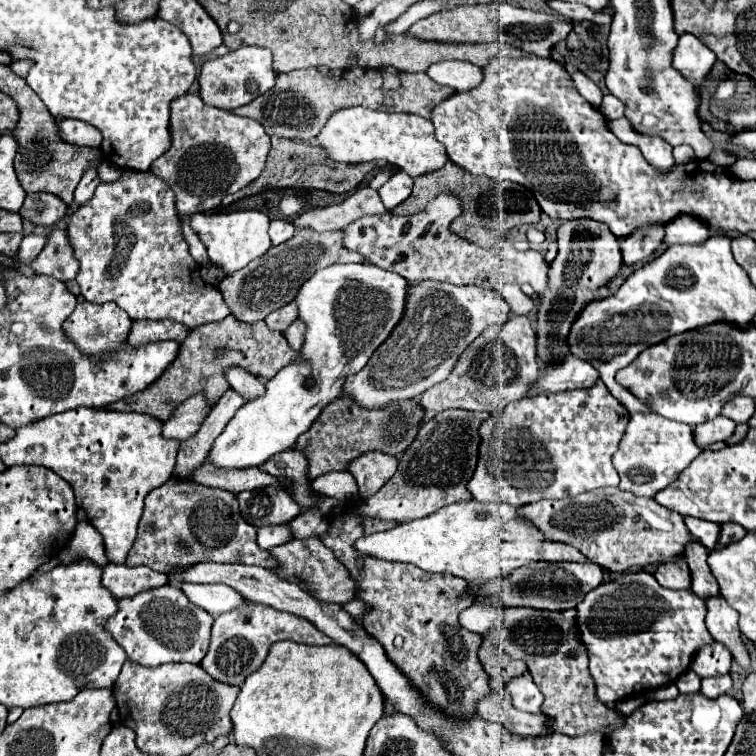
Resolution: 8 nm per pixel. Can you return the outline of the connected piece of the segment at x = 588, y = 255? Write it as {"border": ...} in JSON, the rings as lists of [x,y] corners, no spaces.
{"border":[[[590,219],[566,221],[558,229],[558,255],[550,265],[550,283],[548,291],[538,295],[536,303],[536,355],[542,365],[562,363],[568,351],[568,331],[576,321],[576,315],[596,299],[596,293],[602,285],[610,283],[622,267],[620,241],[610,233],[604,223]]]}

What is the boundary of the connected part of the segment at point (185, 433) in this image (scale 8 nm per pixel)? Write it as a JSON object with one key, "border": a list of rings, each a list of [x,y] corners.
{"border":[[[196,393],[196,395],[188,397],[184,403],[180,403],[172,411],[170,419],[162,423],[164,439],[186,441],[200,429],[200,423],[204,423],[210,409],[212,409],[212,405],[206,401],[204,393]]]}

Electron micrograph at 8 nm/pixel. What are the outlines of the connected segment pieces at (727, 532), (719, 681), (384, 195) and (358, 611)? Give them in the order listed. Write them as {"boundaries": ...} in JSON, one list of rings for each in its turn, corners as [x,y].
{"boundaries":[[[[724,523],[724,525],[720,525],[720,527],[722,527],[720,545],[728,545],[728,543],[734,543],[734,541],[740,541],[740,539],[746,535],[744,527],[740,527],[740,525],[736,525],[736,523]]],[[[720,675],[720,677],[710,677],[710,679],[702,679],[702,693],[710,699],[724,695],[728,689],[732,687],[732,679],[730,675]]],[[[404,171],[392,175],[392,177],[378,189],[378,195],[380,195],[384,207],[386,207],[388,211],[392,211],[396,205],[400,205],[402,201],[406,201],[406,199],[410,197],[410,193],[412,193],[412,183],[414,183],[414,179],[412,179],[408,173],[404,173]]],[[[354,599],[352,603],[344,603],[344,607],[342,607],[346,613],[350,613],[354,619],[358,619],[360,621],[360,615],[364,615],[366,611],[368,611],[368,607],[366,607],[366,603],[362,603],[362,601],[358,601],[358,599]]]]}

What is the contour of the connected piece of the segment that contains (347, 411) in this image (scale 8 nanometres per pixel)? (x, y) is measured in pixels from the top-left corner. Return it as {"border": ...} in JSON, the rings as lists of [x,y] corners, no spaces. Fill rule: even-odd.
{"border":[[[340,397],[322,411],[318,421],[304,435],[300,435],[296,447],[308,457],[308,477],[316,479],[320,475],[326,475],[328,471],[346,471],[348,463],[368,451],[384,451],[400,459],[402,453],[416,439],[422,417],[424,411],[420,411],[420,403],[416,403],[416,399],[388,403],[388,407],[364,411],[364,407],[356,407],[352,399]]]}

